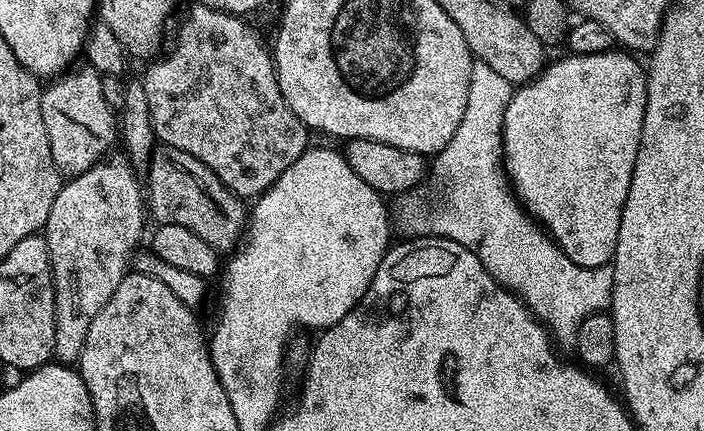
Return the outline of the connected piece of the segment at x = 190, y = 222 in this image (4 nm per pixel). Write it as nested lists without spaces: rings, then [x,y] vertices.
[[[157,146],[148,159],[146,175],[146,204],[157,221],[186,226],[213,246],[231,245],[241,235],[246,223],[245,201],[232,192],[212,168],[207,168],[189,152]]]

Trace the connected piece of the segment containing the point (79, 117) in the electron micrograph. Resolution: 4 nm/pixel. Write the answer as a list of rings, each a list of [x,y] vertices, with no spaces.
[[[84,66],[77,72],[65,71],[51,81],[49,88],[45,87],[40,94],[40,117],[44,123],[43,135],[52,151],[52,160],[64,174],[84,172],[85,169],[103,159],[109,151],[112,139],[118,136],[118,120],[114,115],[113,105],[108,104],[103,94],[101,73],[91,66]]]

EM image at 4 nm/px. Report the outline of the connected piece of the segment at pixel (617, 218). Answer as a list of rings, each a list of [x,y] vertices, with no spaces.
[[[612,51],[567,54],[568,56],[562,57],[561,60],[556,60],[553,64],[551,61],[547,66],[541,68],[535,76],[513,91],[512,97],[506,106],[504,127],[502,129],[504,134],[504,170],[508,174],[508,179],[516,193],[517,200],[544,225],[548,235],[560,245],[560,249],[568,257],[587,268],[597,268],[602,264],[609,263],[616,254],[618,226],[622,222],[622,210],[626,206],[626,198],[634,174],[636,146],[642,138],[642,126],[644,125],[644,98],[648,96],[648,78],[645,65],[643,63],[639,64],[636,61],[639,59],[631,51]]]

